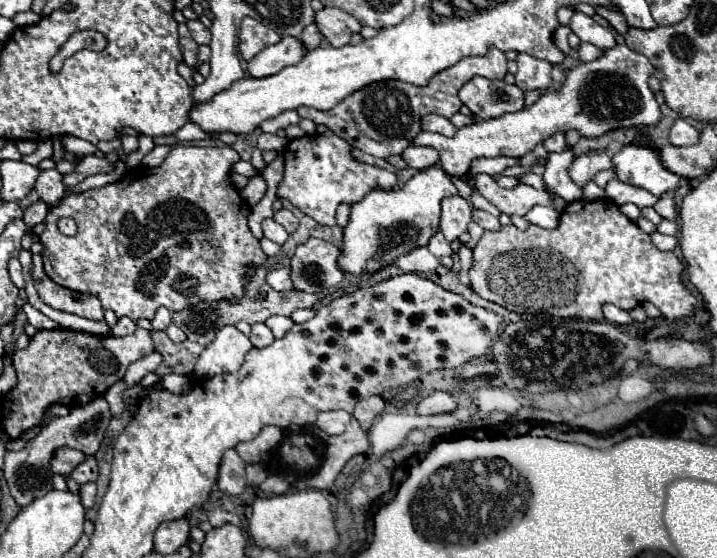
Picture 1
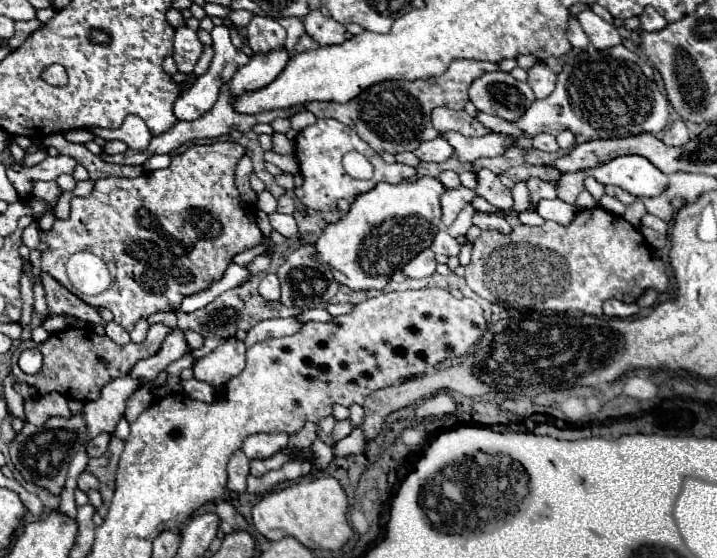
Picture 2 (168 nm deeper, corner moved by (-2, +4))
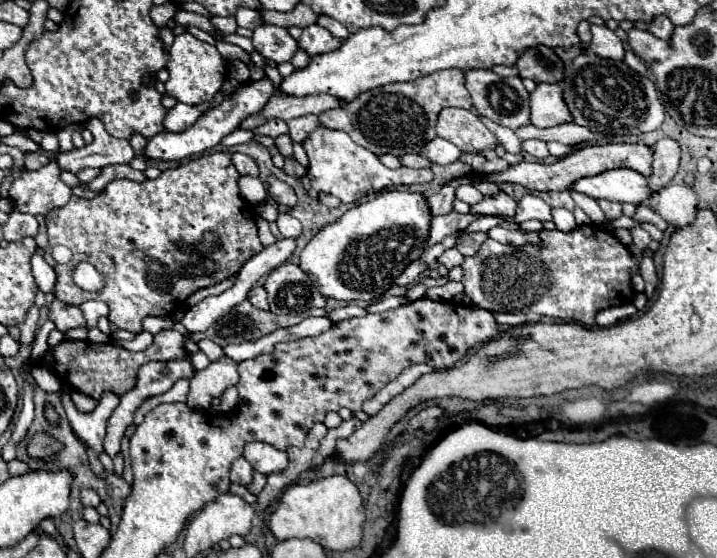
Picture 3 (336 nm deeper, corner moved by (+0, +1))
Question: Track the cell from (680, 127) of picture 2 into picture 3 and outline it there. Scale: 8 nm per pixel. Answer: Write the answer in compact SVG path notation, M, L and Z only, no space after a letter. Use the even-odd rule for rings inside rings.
M670 137L660 139L652 149L654 149L654 163L652 163L654 173L648 177L648 185L652 191L658 191L664 185L668 185L674 179L674 175L678 173L682 149L680 149L678 141L674 141Z

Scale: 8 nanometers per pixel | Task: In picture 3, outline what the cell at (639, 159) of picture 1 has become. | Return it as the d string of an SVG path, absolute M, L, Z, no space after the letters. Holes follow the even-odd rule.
M610 169L600 175L578 179L572 185L574 191L590 195L594 199L610 199L618 203L646 203L652 197L648 179L632 169Z

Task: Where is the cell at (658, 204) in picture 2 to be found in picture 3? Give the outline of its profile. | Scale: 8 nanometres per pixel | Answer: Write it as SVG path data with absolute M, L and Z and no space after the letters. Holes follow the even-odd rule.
M640 203L638 205L638 209L636 209L636 215L634 215L634 219L636 221L646 221L646 223L652 223L652 225L656 225L658 229L662 229L662 231L666 231L666 221L648 205L648 203Z

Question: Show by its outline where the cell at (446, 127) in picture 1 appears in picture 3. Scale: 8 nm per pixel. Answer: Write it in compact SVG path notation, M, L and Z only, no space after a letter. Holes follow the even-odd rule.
M448 107L442 109L436 123L438 137L454 143L466 153L480 153L490 145L496 145L498 139L484 127L484 123L466 109Z

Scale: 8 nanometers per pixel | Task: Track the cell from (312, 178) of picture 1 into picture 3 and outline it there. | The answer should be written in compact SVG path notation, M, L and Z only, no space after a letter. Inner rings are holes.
M322 125L306 137L302 147L310 161L308 179L312 183L312 189L308 191L308 195L314 201L318 201L320 193L328 193L342 199L342 203L356 203L362 197L378 193L382 189L390 189L398 185L412 185L412 183L428 183L434 177L430 169L408 169L408 167L388 169L378 161L378 157L372 151L356 145L348 137L348 133L332 131Z

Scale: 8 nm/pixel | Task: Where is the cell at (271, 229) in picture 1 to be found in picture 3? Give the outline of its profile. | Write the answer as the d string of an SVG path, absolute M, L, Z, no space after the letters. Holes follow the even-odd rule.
M280 213L278 219L276 219L276 225L278 225L280 233L282 233L286 239L296 239L296 237L300 237L300 233L302 233L300 221L294 219L290 213Z

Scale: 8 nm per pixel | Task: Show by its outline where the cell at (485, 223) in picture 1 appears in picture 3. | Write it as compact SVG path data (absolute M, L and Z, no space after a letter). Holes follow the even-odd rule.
M492 227L488 231L488 237L500 241L500 243L510 243L510 245L524 245L526 241L532 239L532 243L538 243L538 233L520 233L520 231L512 231L512 229L504 229L504 227Z

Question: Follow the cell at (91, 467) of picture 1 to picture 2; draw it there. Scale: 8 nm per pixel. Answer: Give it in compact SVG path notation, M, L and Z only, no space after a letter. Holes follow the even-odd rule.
M82 472L78 476L78 488L82 492L88 492L88 490L98 490L98 480L90 474L90 472Z

